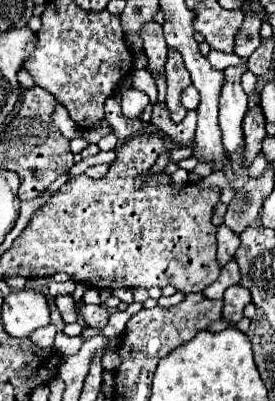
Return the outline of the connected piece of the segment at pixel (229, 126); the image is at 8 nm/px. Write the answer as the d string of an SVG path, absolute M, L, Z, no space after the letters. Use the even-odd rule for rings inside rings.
M246 65L240 67L226 67L226 81L220 95L220 117L218 125L222 129L222 143L228 155L242 151L246 145L242 121L248 111L246 93L240 87L240 75L246 71Z

